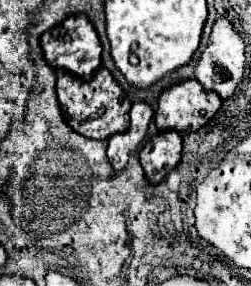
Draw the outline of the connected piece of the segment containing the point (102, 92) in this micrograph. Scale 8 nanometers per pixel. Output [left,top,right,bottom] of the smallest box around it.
[57,67,131,141]

